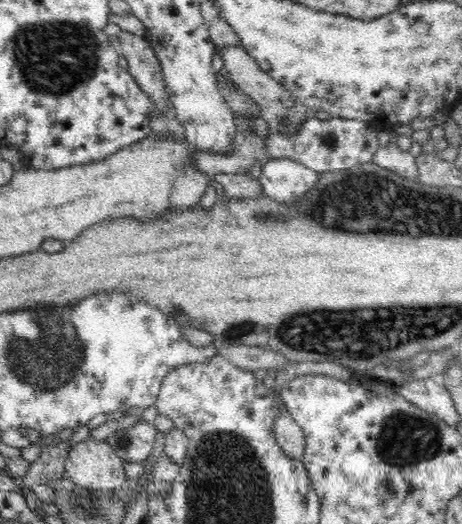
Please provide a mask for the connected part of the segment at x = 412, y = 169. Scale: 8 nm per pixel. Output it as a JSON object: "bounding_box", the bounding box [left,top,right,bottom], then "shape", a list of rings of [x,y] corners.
{"bounding_box":[371,143,418,180],"shape":[[[397,143],[380,145],[371,161],[409,180],[418,178],[416,158],[409,151],[402,151]]]}

